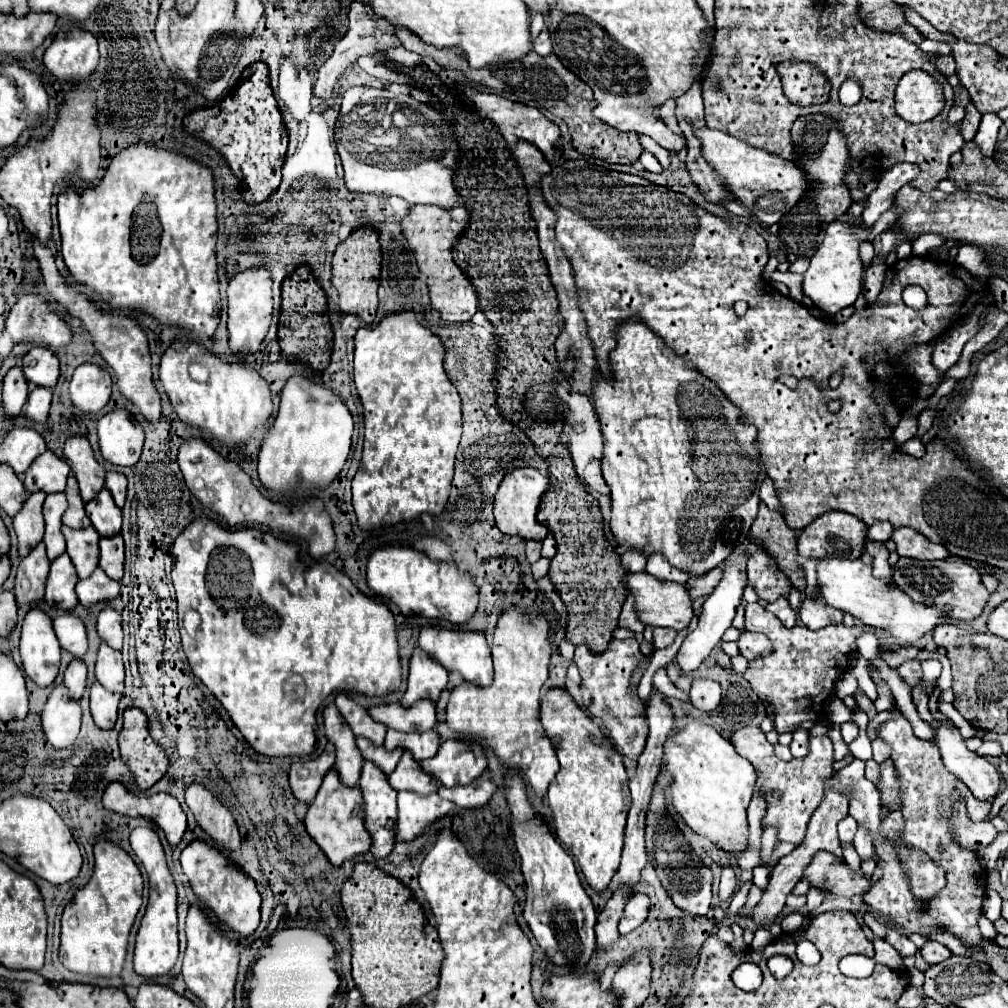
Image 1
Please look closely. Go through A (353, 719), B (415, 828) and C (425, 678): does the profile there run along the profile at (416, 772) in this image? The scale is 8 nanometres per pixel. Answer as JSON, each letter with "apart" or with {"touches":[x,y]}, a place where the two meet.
{"A":"apart","B":{"touches":[417,792]},"C":"apart"}

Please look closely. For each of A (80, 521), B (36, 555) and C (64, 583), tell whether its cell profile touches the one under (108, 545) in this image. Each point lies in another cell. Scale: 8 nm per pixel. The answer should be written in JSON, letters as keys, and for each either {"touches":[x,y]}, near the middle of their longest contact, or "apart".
{"A":"apart","B":"apart","C":"apart"}

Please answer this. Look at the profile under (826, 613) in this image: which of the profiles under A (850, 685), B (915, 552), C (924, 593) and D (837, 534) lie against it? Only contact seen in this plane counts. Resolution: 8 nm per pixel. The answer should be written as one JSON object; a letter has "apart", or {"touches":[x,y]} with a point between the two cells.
{"A":"apart","B":"apart","C":"apart","D":"apart"}

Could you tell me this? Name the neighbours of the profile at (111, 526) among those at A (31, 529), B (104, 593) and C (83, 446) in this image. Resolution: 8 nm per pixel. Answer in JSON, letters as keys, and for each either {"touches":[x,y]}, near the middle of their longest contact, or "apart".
{"A":"apart","B":"apart","C":{"touches":[94,496]}}

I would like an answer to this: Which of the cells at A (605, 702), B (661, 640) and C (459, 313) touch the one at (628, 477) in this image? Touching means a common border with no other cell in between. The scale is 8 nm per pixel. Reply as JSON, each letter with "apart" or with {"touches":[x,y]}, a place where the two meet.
{"A":"apart","B":"apart","C":"apart"}

